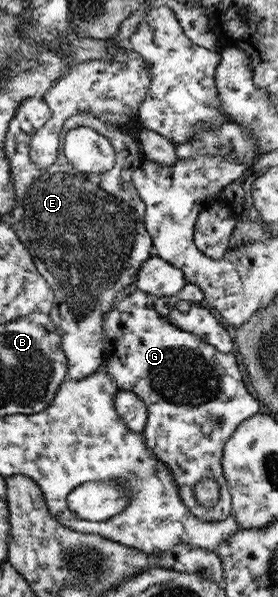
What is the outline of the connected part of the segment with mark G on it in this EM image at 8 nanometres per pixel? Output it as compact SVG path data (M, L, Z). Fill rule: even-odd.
M135 284L125 287L125 289L118 295L113 310L109 311L104 321L104 328L106 331L106 338L103 341L104 347L104 367L105 370L115 379L120 389L134 392L147 407L147 422L142 431L142 435L145 437L145 443L150 448L152 455L158 460L162 460L162 463L168 467L170 475L174 477L174 483L177 483L178 491L180 492L181 500L189 507L189 510L199 519L208 520L208 522L224 521L232 513L232 501L233 497L230 496L229 481L225 477L224 467L224 445L232 437L237 427L241 425L245 419L252 418L253 415L258 413L258 400L252 396L252 394L246 391L246 385L242 383L242 373L238 369L238 361L232 352L222 353L218 351L213 344L206 343L205 340L199 335L194 335L188 331L180 331L177 327L174 327L166 317L162 317L156 310L156 297L143 291L140 291ZM206 479L212 479L216 481L216 484L220 486L220 499L218 503L214 504L211 508L207 508L198 503L197 497L194 495L194 488L198 487L200 483Z

